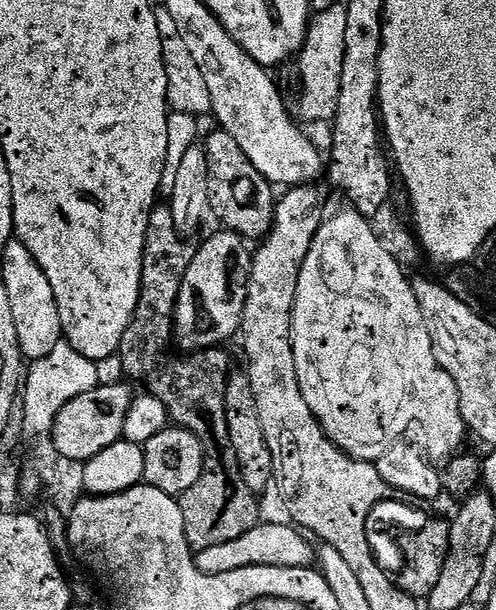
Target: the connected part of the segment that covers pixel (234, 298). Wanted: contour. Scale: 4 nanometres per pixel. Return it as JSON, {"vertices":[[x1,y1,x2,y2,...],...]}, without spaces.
{"vertices":[[219,230,204,245,193,251,192,261,186,270,186,278,182,278,182,290,178,294,176,303,176,330,175,343,180,344,179,351,191,354,200,351,201,348,215,348,223,345,223,340,228,340,232,335,241,331,244,323,244,307,246,306,246,294,248,283,252,273,253,249,249,241,238,235,237,232]]}

